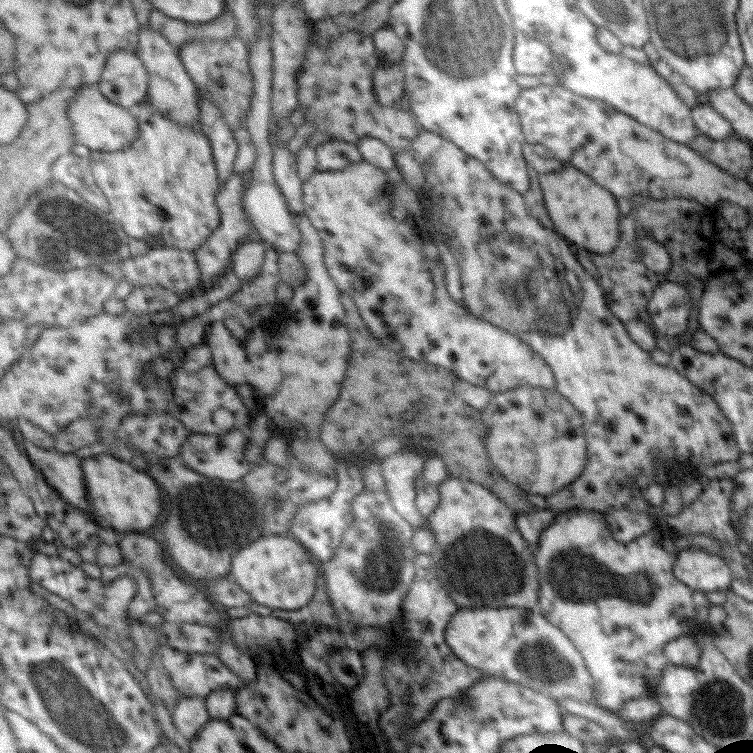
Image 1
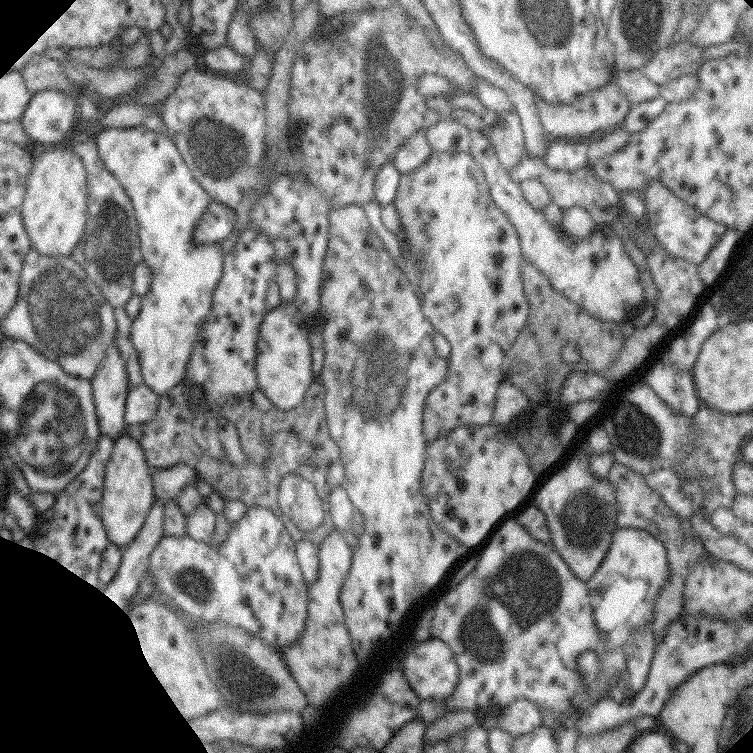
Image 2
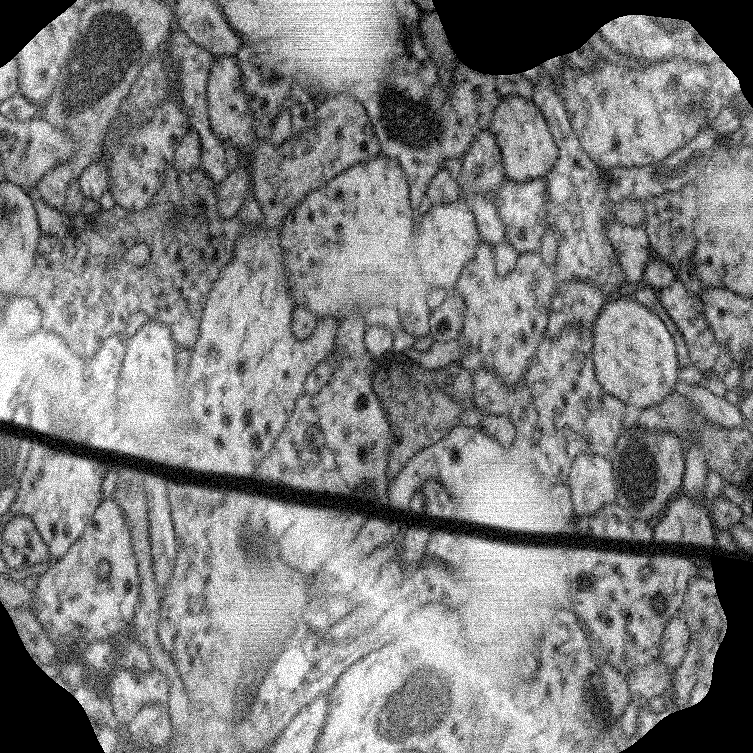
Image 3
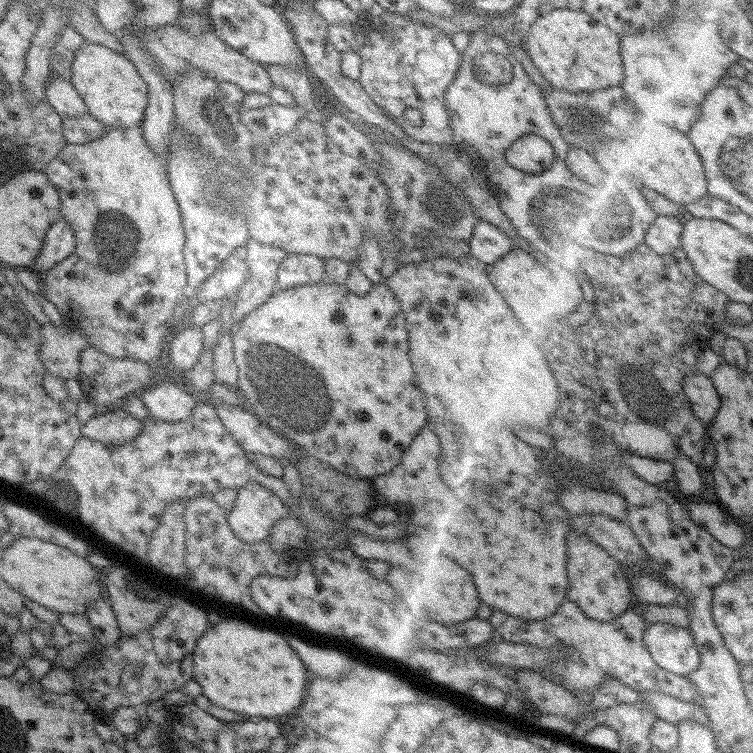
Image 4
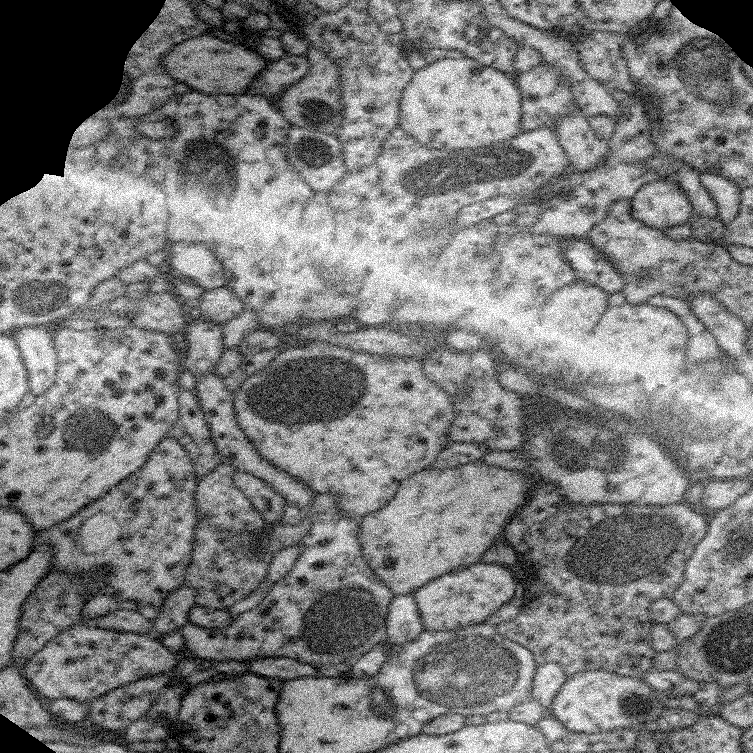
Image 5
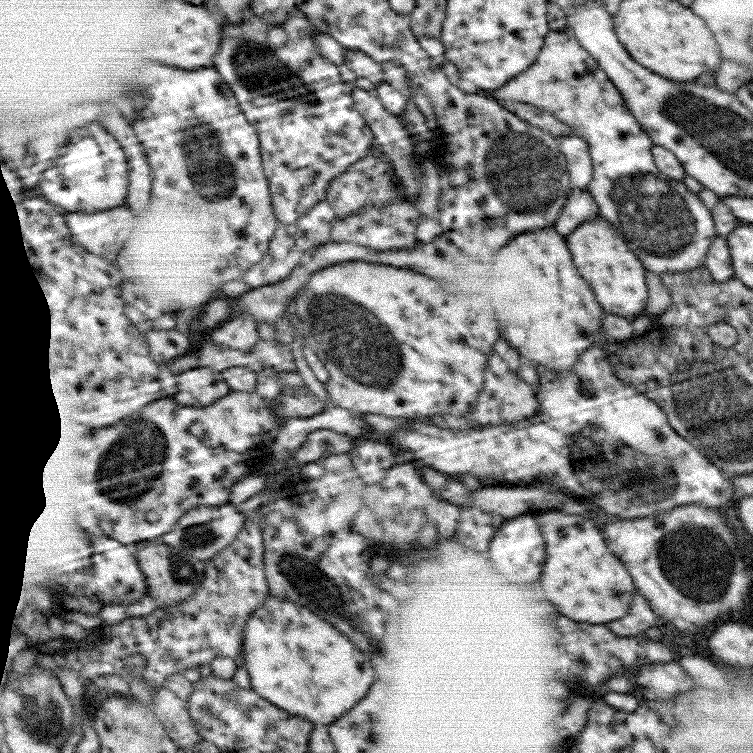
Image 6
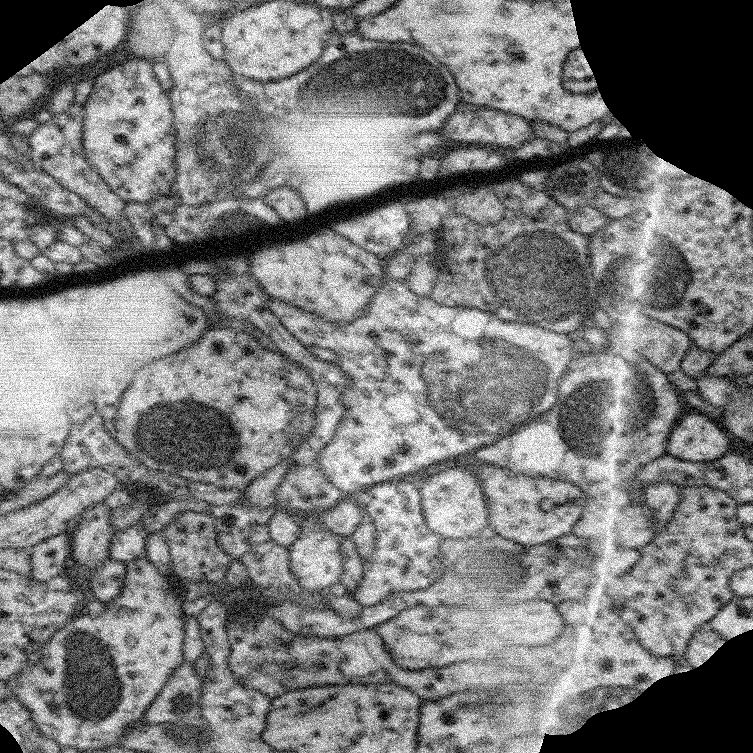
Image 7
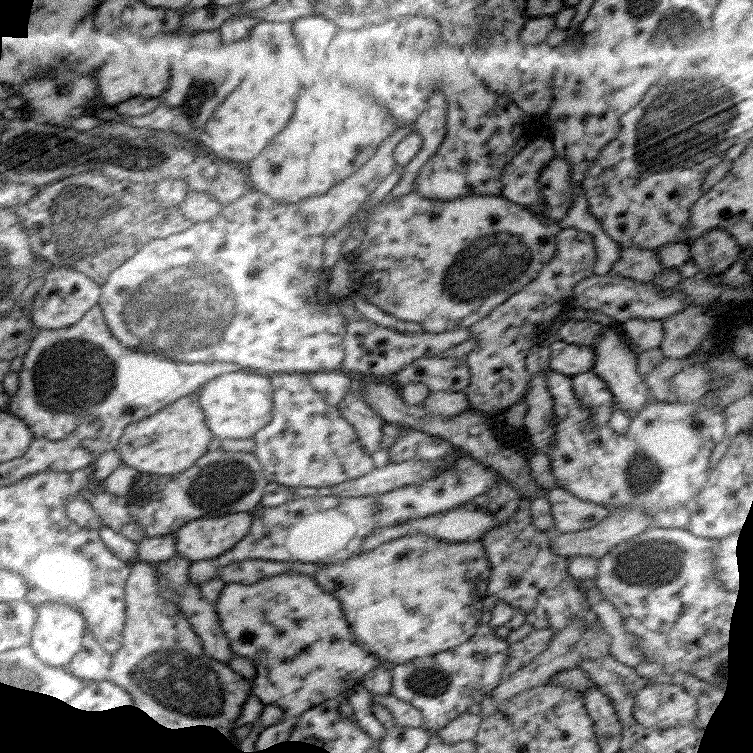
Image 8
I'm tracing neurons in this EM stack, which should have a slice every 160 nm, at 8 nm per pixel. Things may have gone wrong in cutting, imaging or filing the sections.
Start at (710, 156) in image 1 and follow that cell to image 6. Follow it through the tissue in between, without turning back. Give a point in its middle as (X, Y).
(723, 399)

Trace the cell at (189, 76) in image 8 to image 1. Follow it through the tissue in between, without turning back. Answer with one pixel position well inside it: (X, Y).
(543, 9)

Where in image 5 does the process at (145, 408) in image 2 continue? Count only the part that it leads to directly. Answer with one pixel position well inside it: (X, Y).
(549, 678)

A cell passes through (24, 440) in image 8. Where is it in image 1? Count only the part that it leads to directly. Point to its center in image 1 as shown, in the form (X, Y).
(702, 571)

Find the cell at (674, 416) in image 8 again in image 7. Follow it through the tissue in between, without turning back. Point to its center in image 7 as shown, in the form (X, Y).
(85, 687)

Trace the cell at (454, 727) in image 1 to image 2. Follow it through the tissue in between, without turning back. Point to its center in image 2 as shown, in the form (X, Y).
(689, 645)

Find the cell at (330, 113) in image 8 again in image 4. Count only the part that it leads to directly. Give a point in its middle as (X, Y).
(464, 340)

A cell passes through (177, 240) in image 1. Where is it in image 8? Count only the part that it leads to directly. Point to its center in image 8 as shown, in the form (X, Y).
(639, 187)

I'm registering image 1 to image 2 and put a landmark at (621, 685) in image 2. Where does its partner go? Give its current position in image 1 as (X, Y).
(585, 694)

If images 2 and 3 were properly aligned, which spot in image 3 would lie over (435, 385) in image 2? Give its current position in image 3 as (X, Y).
(305, 348)

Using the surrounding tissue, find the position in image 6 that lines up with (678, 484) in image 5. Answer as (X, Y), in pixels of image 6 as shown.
(716, 487)

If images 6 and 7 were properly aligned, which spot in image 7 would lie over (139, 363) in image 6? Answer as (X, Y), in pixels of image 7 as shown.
(36, 590)

